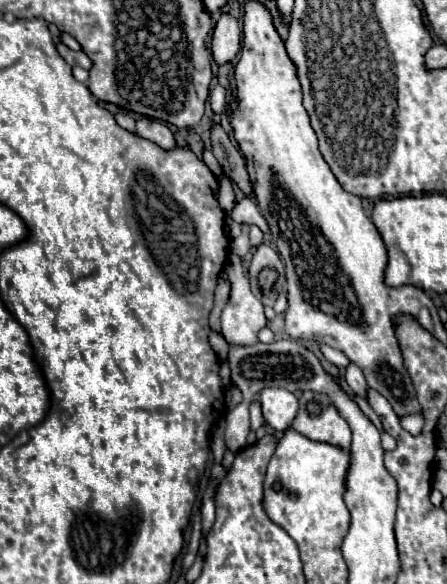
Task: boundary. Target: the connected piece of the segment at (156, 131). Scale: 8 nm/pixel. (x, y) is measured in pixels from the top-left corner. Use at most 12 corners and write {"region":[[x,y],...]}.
{"region":[[140,117],[136,133],[172,151],[178,143],[168,125]]}

